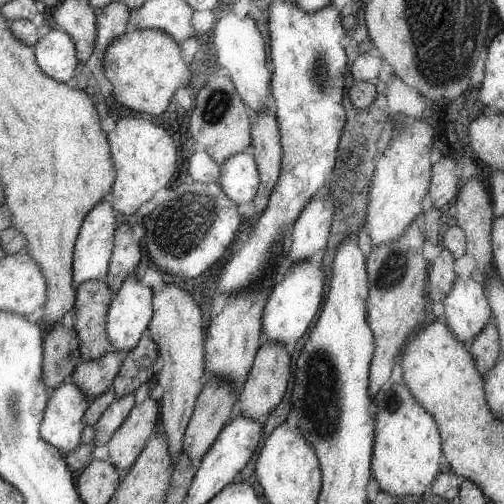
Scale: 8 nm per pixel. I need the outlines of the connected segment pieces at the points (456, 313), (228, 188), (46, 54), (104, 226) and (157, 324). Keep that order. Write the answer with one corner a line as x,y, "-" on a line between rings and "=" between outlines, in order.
473,273
457,275
452,290
441,303
452,332
462,344
469,347
486,328
486,322
492,316
489,302
484,296
484,286
=
247,152
230,156
222,162
221,175
218,180
227,196
236,204
252,202
259,192
260,180
254,158
=
56,28
41,35
34,48
44,73
54,80
68,83
78,66
74,43
74,38
69,33
64,34
=
108,202
96,204
84,219
79,238
75,242
74,280
78,284
91,280
105,281
112,240
116,230
116,214
=
166,283
163,290
153,290
154,318
151,319
151,338
157,344
157,352
162,358
162,368
154,376
153,383
160,384
164,394
160,399
162,404
163,419
160,428
166,434
171,446
173,459
177,459
183,448
183,438
186,426
192,418
194,407
203,389
200,379
206,373
204,364
206,334
202,326
202,314
200,312
197,296
191,295
178,288
174,284

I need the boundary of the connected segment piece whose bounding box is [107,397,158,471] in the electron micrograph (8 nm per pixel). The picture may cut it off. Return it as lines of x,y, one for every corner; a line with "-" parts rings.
146,399
139,406
135,406
114,436
108,441
111,463
116,468
128,471
142,454
142,448
147,446
148,438
158,426
158,404

